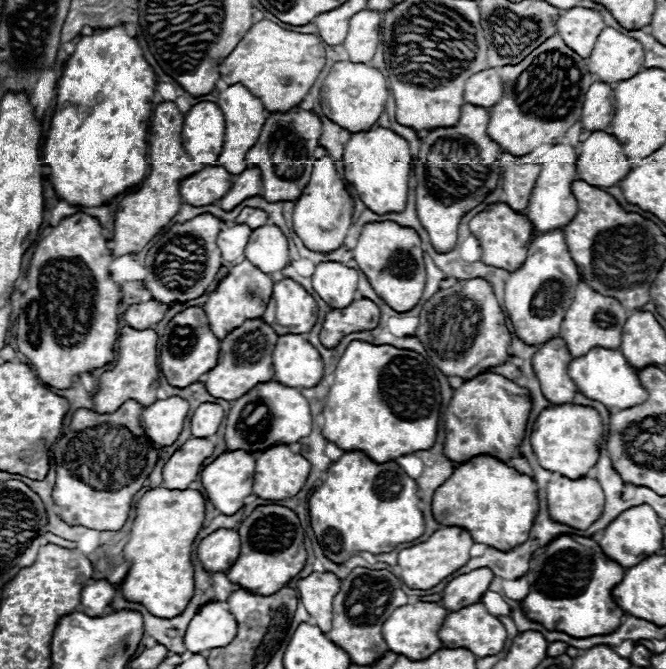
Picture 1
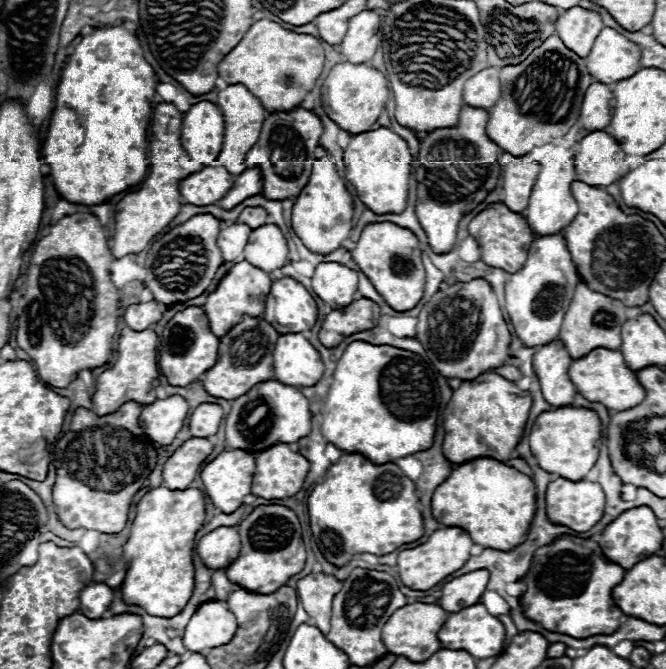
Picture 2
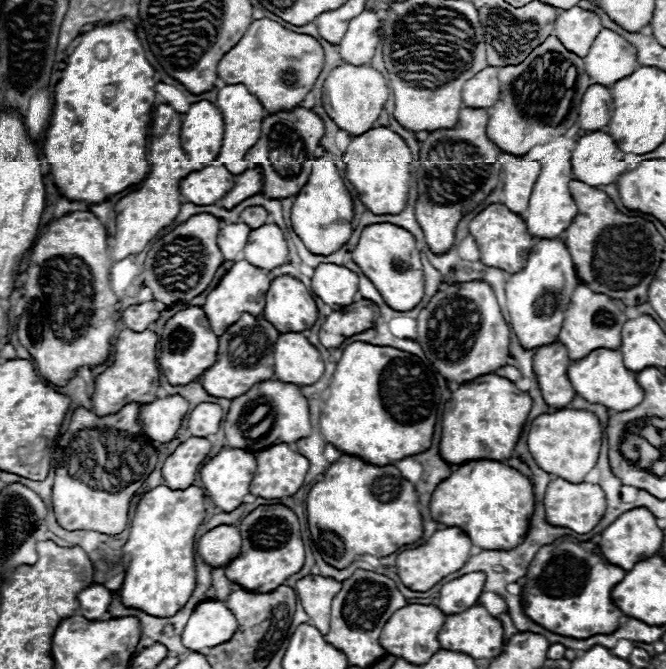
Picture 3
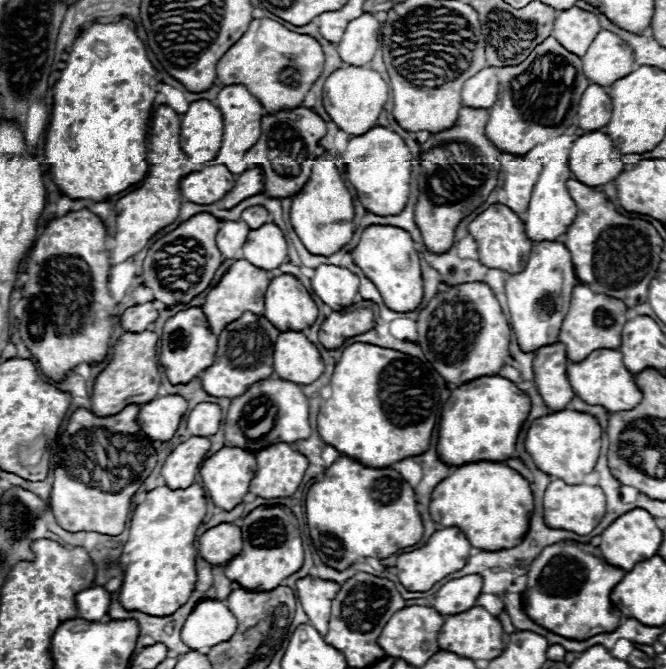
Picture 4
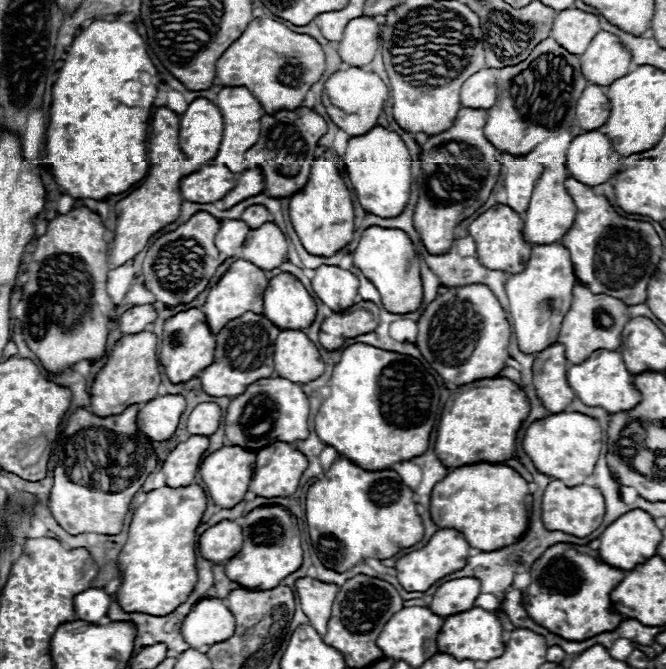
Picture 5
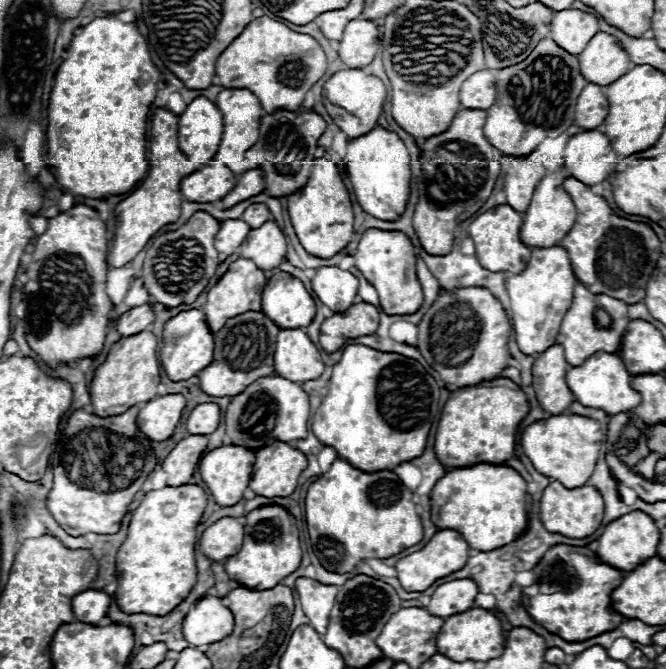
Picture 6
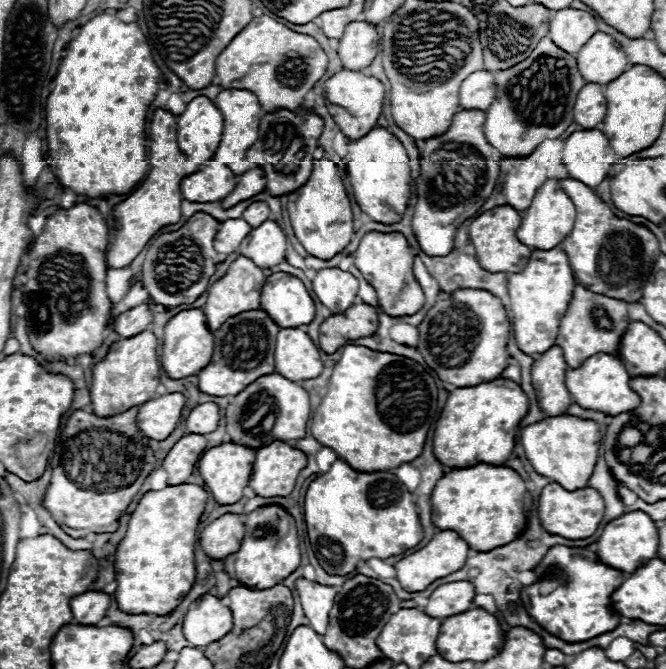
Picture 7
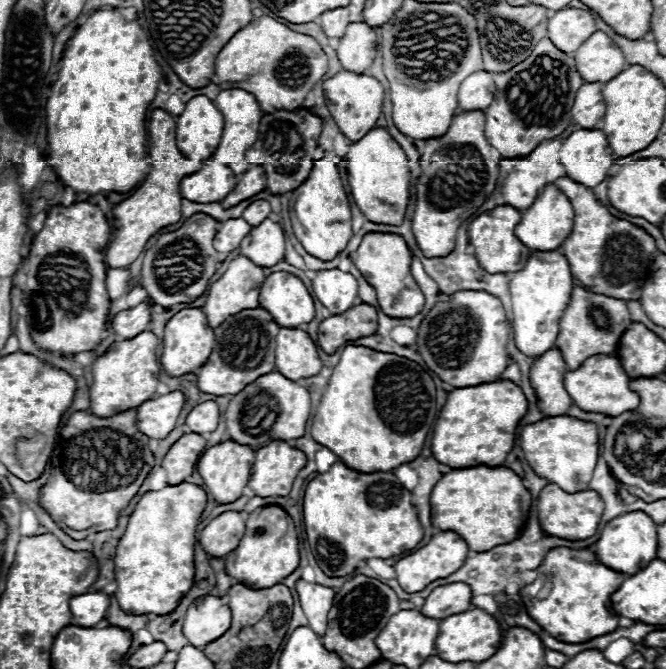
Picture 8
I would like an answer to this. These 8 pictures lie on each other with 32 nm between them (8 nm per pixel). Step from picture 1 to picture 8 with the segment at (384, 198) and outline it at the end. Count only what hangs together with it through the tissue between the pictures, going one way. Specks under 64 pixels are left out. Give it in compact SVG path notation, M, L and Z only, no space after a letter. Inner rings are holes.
M374 128L358 142L352 142L342 160L348 168L348 182L356 206L372 222L402 222L410 198L410 166L402 146L384 128Z

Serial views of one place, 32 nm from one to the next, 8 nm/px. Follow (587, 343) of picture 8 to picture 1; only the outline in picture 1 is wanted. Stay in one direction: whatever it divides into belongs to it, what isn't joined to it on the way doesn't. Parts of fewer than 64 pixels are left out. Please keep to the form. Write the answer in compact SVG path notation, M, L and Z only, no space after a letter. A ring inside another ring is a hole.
M580 282L578 290L574 294L574 302L566 310L566 318L562 320L558 336L566 342L570 354L574 358L578 358L578 354L586 354L586 350L590 350L594 346L618 348L620 338L622 338L622 326L624 326L626 318L628 318L626 310L622 308L622 304L618 300L602 296L602 294L594 292L588 284Z

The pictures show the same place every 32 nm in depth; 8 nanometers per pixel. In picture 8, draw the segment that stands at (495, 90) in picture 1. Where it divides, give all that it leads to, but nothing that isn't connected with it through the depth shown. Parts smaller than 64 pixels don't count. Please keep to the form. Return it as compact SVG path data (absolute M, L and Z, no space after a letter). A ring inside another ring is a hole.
M474 72L460 84L458 106L460 110L486 110L494 102L494 92L492 72Z

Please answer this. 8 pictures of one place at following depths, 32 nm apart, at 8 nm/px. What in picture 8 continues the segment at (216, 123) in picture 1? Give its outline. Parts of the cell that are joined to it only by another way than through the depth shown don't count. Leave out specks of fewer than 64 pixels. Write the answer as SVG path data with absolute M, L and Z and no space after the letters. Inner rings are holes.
M194 96L190 102L186 102L186 108L176 122L178 150L196 162L208 160L218 148L224 126L224 118L214 102L206 96Z

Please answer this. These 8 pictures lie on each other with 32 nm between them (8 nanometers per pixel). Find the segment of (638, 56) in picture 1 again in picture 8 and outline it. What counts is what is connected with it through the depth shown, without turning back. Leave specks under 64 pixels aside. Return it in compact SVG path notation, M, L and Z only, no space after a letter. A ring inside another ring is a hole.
M594 32L576 52L574 60L578 72L582 74L584 82L610 82L610 78L618 76L626 70L626 58L622 50L612 42L610 36L604 32Z

